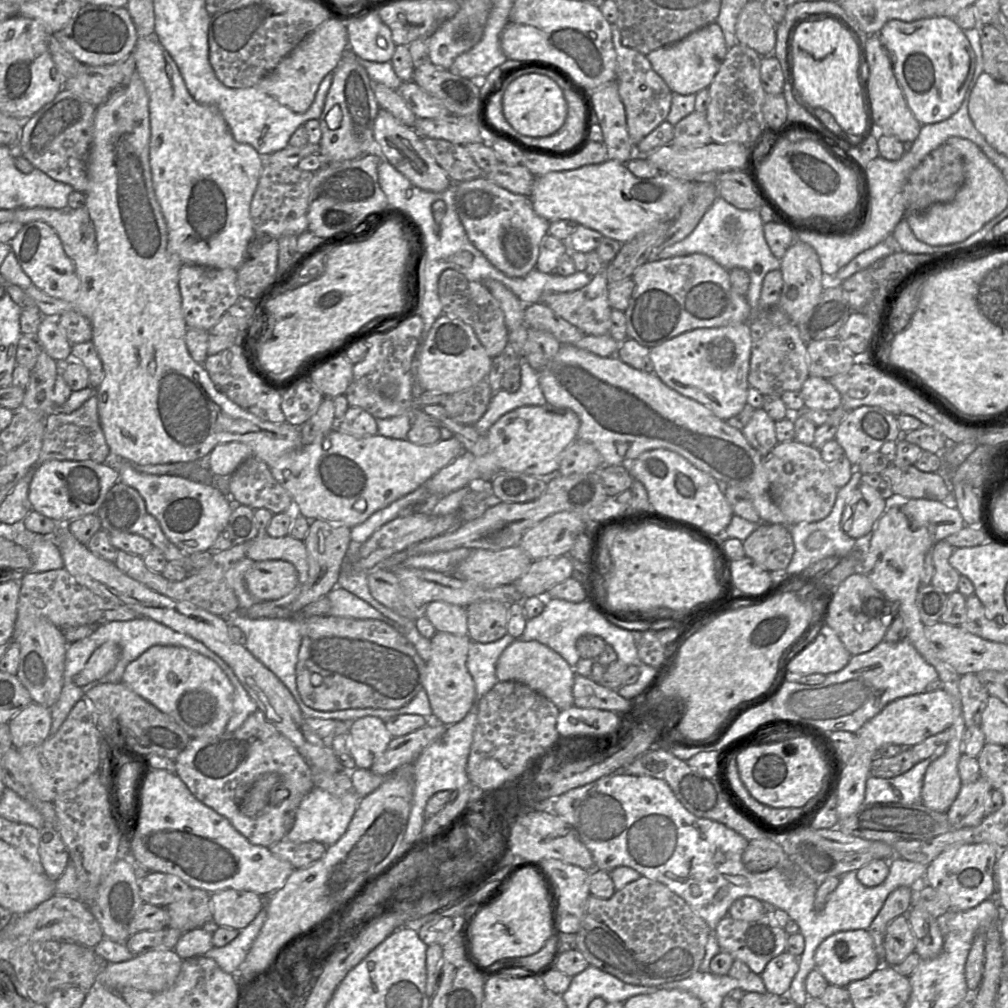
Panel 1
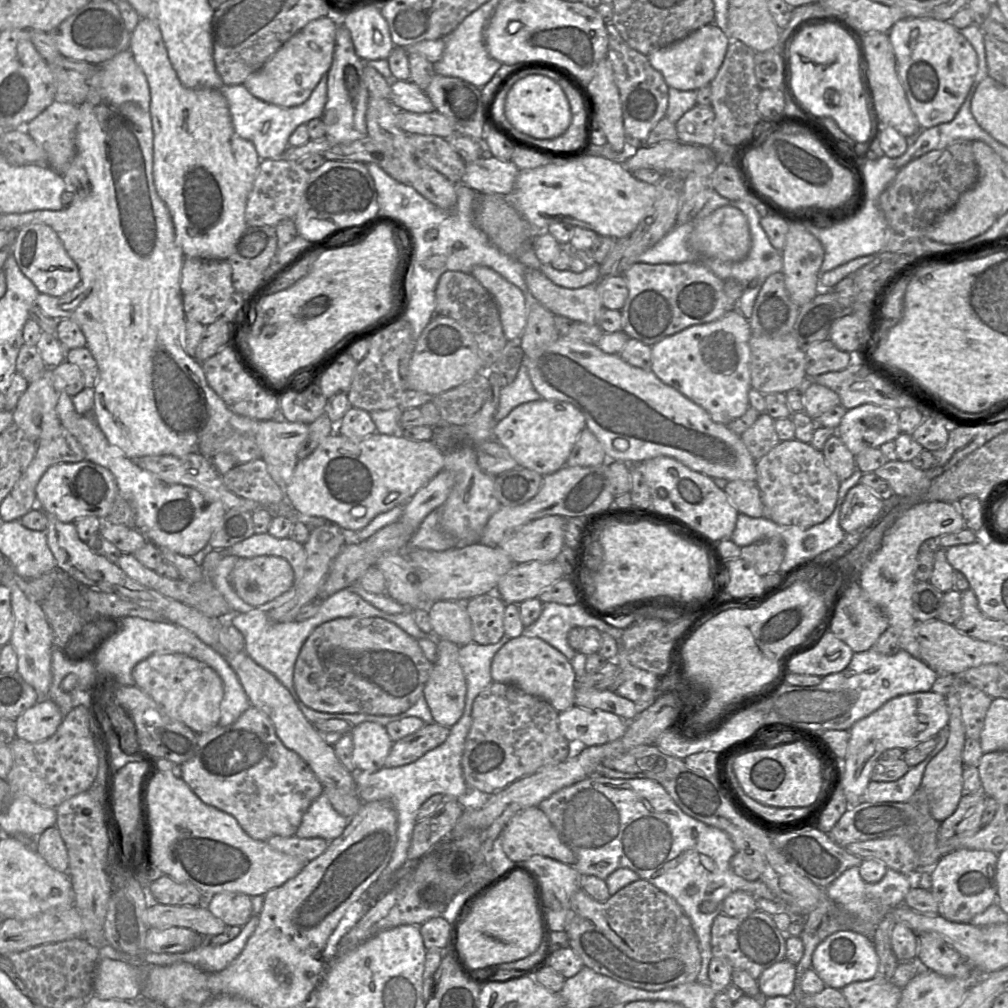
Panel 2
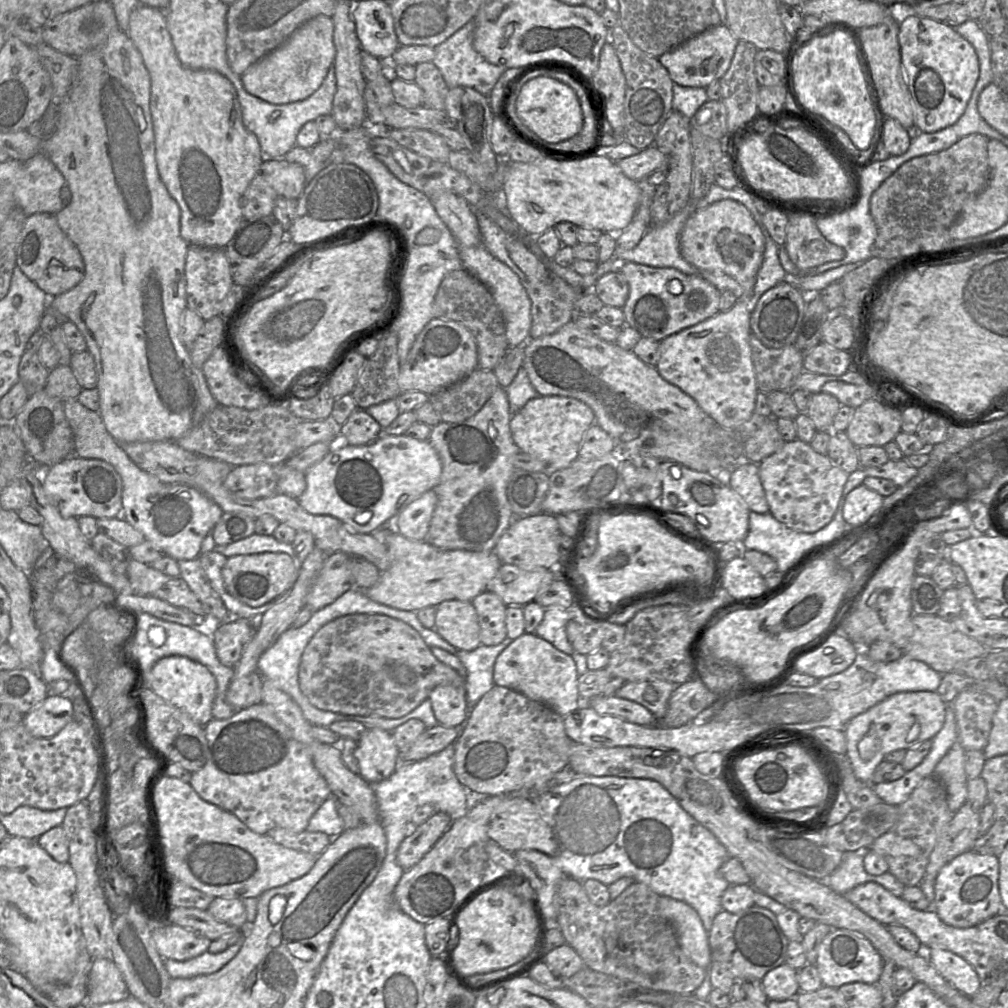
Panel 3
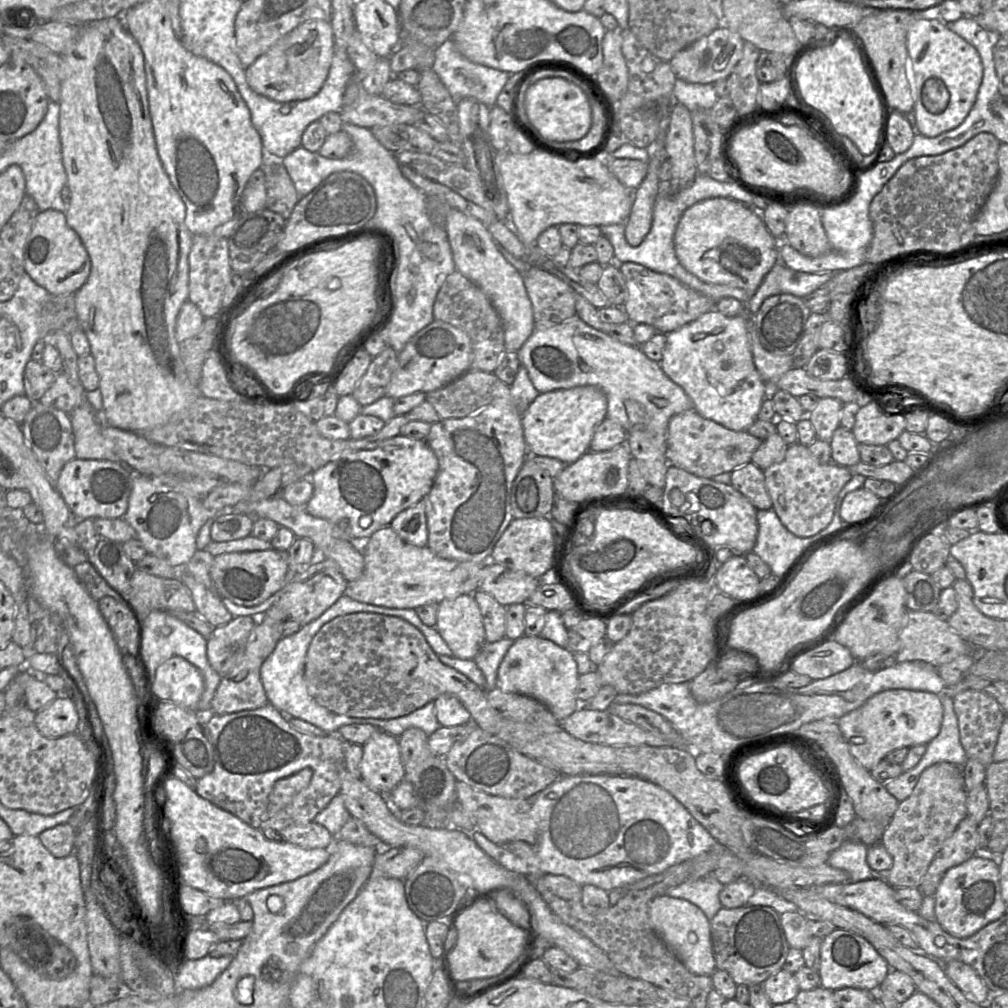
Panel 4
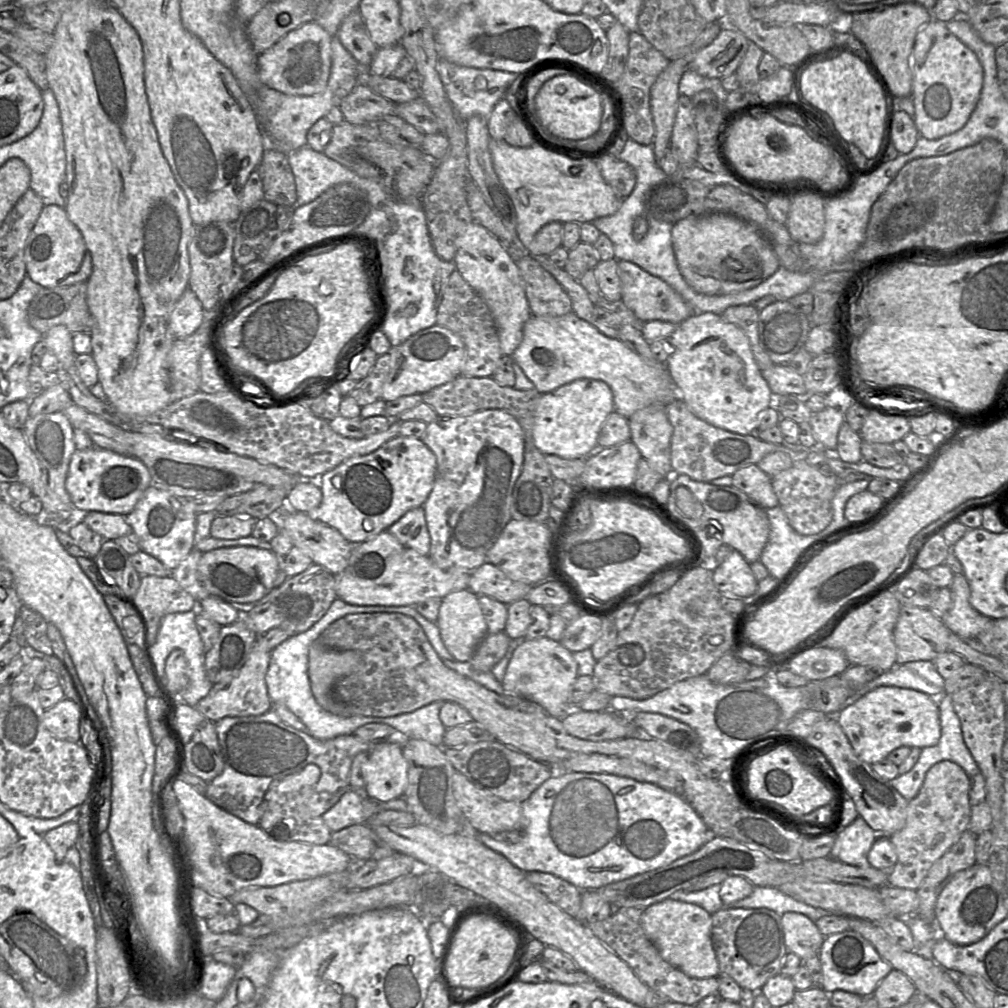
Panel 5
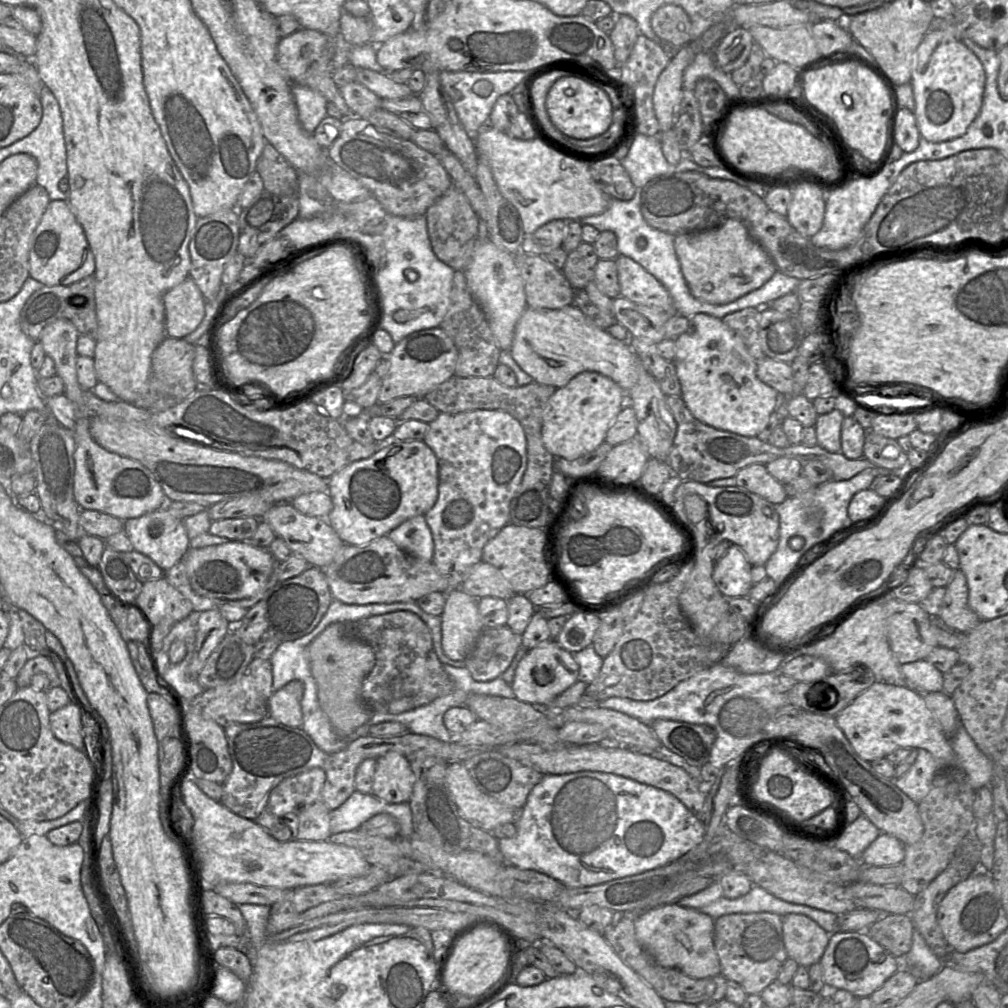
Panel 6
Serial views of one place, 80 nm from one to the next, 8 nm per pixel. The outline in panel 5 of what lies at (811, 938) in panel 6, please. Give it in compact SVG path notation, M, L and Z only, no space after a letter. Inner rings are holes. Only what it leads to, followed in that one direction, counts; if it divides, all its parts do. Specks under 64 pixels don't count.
M786 912L781 915L781 923L788 953L796 954L803 961L819 955L825 936L815 922L804 914Z

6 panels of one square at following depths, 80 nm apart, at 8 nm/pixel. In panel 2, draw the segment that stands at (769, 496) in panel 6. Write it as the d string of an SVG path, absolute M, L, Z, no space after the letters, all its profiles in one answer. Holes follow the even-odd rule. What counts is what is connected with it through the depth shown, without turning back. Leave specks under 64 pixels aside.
M728 481L724 491L739 513L752 518L764 516L764 505L755 481Z

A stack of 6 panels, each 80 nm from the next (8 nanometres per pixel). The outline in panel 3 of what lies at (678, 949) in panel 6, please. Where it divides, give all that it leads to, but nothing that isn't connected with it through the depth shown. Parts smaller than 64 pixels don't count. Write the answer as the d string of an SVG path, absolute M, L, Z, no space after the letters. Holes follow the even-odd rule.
M667 896L659 897L658 913L674 927L678 942L685 955L697 966L707 969L712 963L709 932L705 930L698 913L688 904Z

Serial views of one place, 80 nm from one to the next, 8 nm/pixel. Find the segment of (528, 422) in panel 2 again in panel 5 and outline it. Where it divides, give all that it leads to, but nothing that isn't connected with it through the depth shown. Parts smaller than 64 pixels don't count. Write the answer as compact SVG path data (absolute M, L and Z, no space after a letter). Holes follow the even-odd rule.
M577 379L552 392L541 394L533 427L535 446L545 455L564 459L587 458L598 447L602 425L614 411L613 393L601 380Z

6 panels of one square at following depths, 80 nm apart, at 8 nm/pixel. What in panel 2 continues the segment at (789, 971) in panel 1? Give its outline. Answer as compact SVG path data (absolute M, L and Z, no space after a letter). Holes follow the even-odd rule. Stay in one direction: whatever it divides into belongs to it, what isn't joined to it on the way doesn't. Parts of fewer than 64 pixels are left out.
M787 959L768 967L757 979L762 998L792 996L795 980L796 965Z

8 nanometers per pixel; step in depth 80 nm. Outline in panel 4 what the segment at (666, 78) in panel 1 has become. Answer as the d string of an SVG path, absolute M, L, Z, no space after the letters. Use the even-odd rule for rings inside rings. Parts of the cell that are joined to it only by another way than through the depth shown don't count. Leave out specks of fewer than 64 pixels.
M720 26L708 35L695 41L674 55L669 61L677 79L689 83L713 84L727 78L743 55L745 41L725 26Z

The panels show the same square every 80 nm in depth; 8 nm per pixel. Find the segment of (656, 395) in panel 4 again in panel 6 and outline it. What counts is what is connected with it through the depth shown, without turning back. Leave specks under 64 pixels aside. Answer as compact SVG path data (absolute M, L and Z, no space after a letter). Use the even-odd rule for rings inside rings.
M574 304L556 310L528 307L516 325L510 353L535 382L555 388L565 386L584 371L609 377L625 392L637 380L637 355L628 341L615 339L605 329L595 326Z

